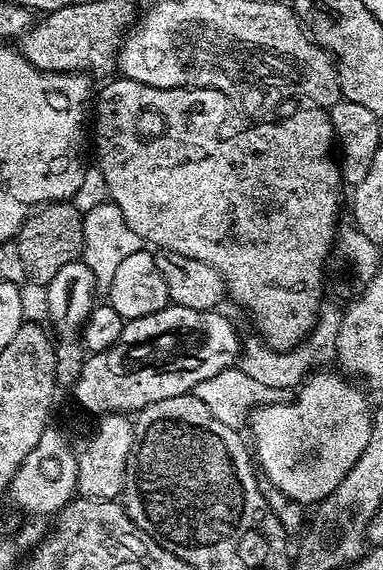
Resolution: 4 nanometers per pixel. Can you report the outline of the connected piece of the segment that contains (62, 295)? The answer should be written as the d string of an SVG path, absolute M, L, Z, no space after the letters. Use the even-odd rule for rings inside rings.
M80 260L71 264L63 264L63 268L59 268L59 272L55 272L55 277L43 288L45 310L49 313L50 323L48 322L48 325L51 330L51 325L53 325L54 331L52 330L52 333L55 335L56 341L60 343L56 347L57 363L55 364L56 385L58 387L72 387L83 368L87 351L84 345L78 344L78 342L82 337L85 322L89 319L89 313L92 312L95 305L93 294L96 295L97 293L97 281L91 268L87 268L87 264ZM60 341L65 346L61 346Z

